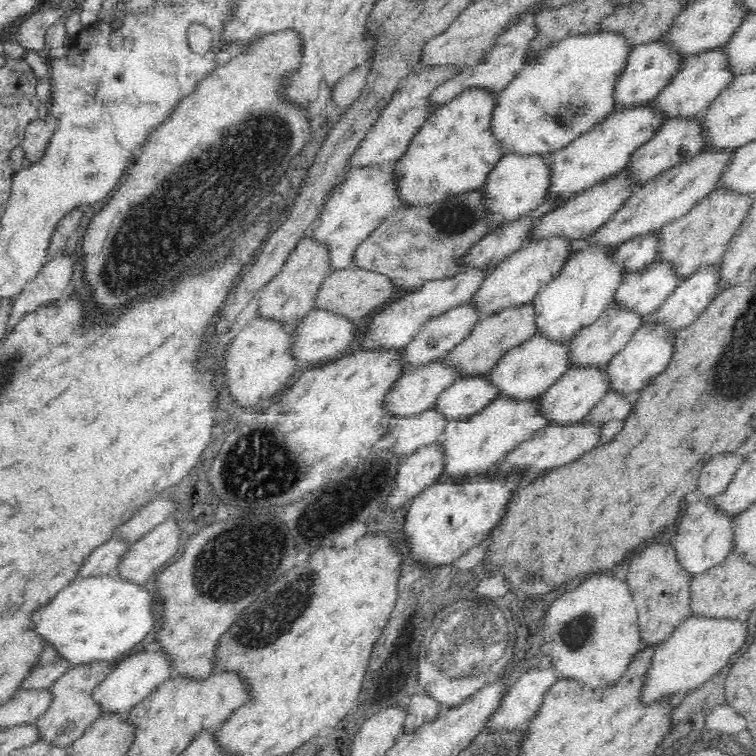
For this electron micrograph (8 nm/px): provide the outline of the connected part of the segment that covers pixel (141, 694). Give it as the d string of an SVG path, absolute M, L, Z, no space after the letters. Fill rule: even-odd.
M148 650L134 655L126 655L114 663L106 678L99 682L91 692L91 699L97 704L100 715L126 714L144 700L159 684L162 684L169 676L170 667L158 652Z

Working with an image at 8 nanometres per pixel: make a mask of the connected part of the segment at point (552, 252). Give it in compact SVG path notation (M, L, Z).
M545 239L538 243L526 244L515 254L508 256L501 264L488 272L478 285L468 304L480 318L496 314L504 308L514 308L531 303L540 290L552 277L555 277L569 258L570 241L566 239Z

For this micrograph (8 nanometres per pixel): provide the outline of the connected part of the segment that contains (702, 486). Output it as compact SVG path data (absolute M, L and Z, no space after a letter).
M735 452L718 454L714 460L702 466L702 472L698 476L698 492L706 497L723 493L742 462L743 456Z

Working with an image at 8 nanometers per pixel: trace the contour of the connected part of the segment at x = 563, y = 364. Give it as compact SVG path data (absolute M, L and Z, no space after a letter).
M538 333L526 339L524 343L510 347L510 350L507 350L491 371L484 376L487 382L497 390L497 396L522 402L528 398L537 398L546 392L546 389L566 374L568 369L570 369L570 362L567 362L566 343L550 342Z

